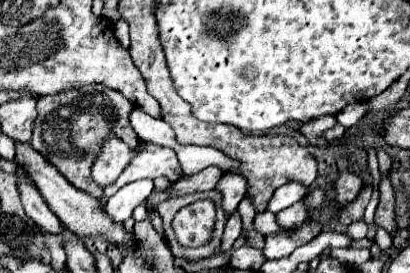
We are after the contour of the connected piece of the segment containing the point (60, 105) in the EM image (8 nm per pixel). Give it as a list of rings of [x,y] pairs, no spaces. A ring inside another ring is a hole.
[[[93,84],[77,92],[39,98],[31,146],[39,154],[43,154],[75,188],[89,192],[101,200],[103,188],[93,182],[91,166],[97,154],[101,152],[103,142],[109,136],[117,136],[129,148],[137,148],[139,138],[129,122],[131,110],[133,110],[133,104],[129,104],[125,96],[121,96],[119,92],[113,92],[111,88],[101,88],[101,84]]]

